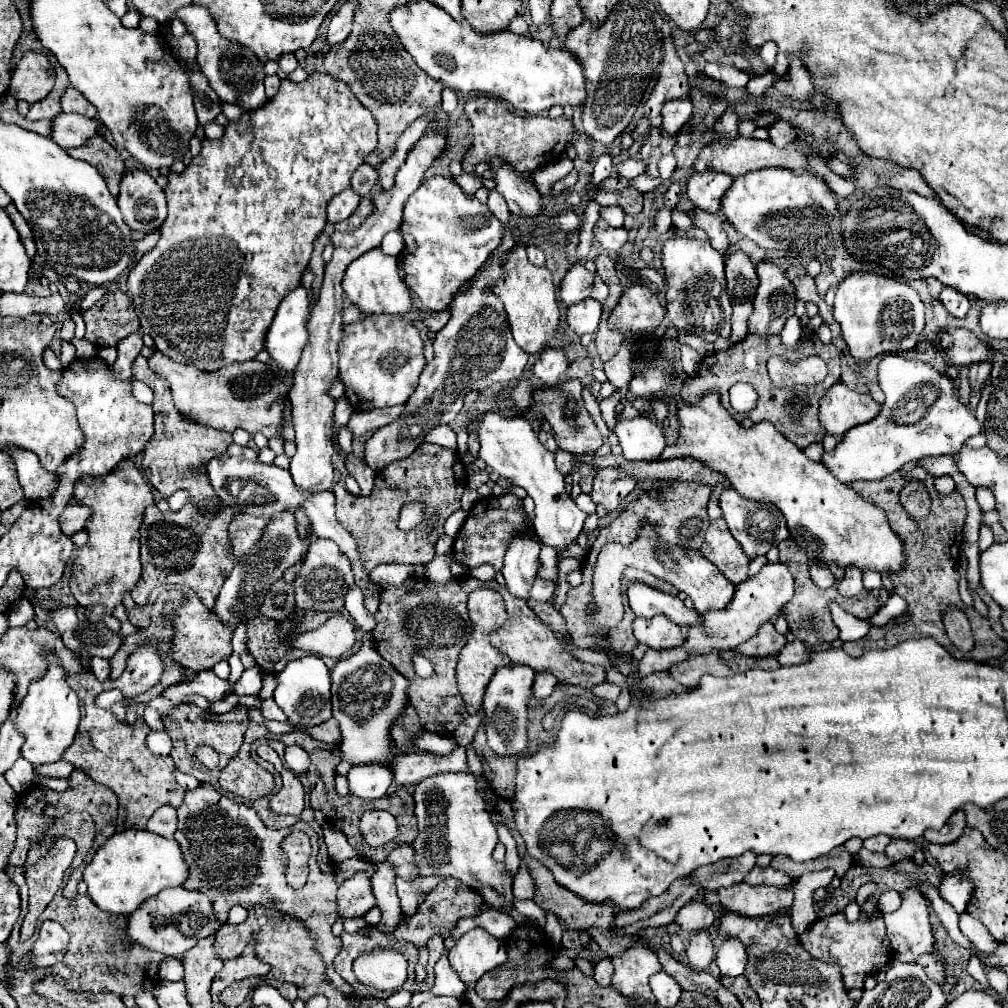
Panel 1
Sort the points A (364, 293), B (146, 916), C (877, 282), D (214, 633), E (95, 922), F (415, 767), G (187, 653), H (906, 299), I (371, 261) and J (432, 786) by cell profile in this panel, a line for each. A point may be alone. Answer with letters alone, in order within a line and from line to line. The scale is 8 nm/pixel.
A I
B
C H
D G
E
F
J

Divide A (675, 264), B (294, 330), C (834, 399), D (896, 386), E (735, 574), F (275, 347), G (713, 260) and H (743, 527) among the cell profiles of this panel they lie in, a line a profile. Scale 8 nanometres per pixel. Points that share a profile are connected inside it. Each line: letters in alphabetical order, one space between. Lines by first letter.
A G
B F
C
D
E
H

